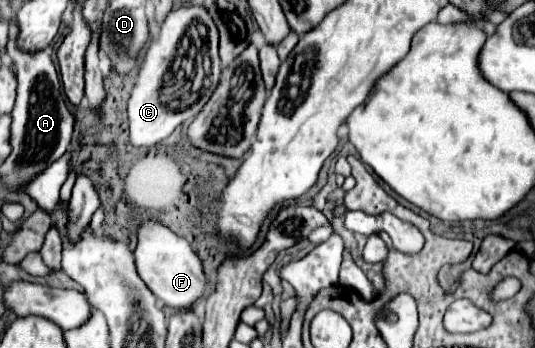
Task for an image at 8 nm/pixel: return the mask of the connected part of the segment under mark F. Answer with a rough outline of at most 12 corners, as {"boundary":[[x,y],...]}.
{"boundary":[[158,221],[138,229],[138,275],[166,307],[206,295],[200,257]]}

